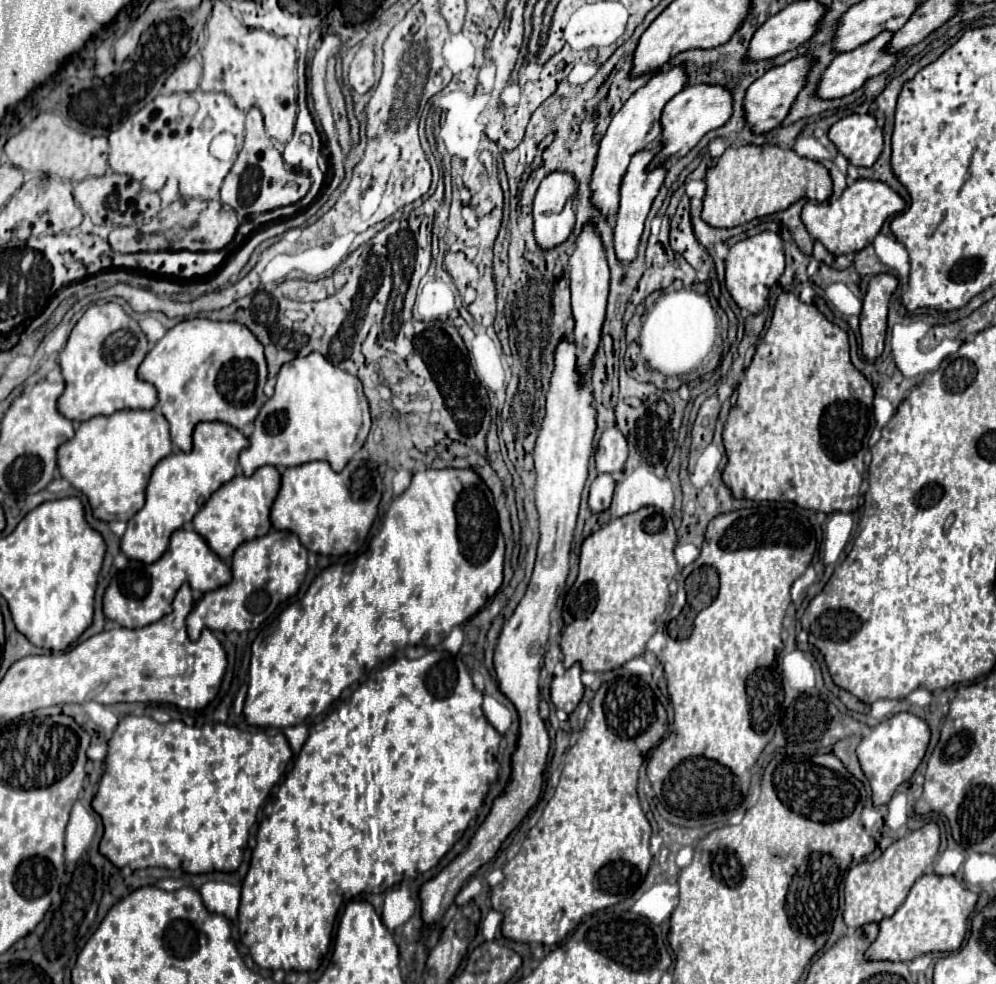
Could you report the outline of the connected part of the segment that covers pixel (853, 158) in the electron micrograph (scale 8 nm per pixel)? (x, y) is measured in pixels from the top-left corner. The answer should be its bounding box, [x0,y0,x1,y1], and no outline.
[828,115,882,167]

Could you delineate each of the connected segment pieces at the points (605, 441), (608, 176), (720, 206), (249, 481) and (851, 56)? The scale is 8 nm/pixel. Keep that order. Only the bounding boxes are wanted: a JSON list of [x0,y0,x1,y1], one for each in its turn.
[[596,427,628,473],[590,67,686,219],[702,145,832,227],[192,465,280,561],[816,31,900,99]]

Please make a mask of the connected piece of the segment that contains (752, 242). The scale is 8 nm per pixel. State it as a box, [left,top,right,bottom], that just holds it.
[726,231,784,313]

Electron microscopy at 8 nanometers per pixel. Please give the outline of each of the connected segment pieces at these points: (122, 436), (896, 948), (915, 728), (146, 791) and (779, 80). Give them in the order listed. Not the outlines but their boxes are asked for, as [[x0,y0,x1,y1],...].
[[58,409,172,521],[866,875,978,961],[856,713,930,805],[92,715,292,873],[744,57,810,135]]

